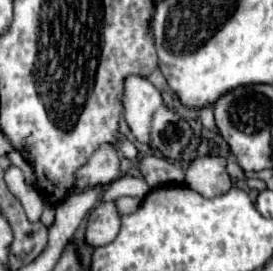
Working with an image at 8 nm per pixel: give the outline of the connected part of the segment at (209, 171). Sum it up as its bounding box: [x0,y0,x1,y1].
[183,155,231,199]

